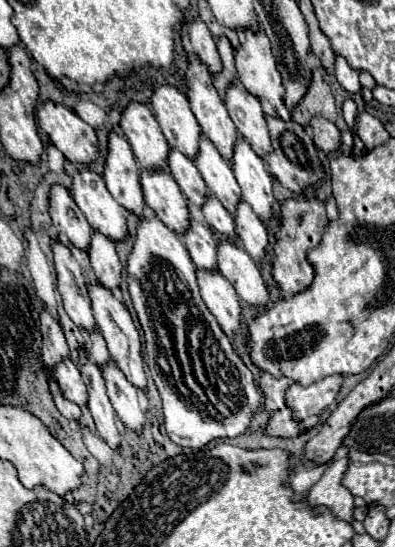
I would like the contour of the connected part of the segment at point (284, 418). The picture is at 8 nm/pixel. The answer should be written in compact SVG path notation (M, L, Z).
M282 408L270 416L268 426L266 426L266 434L278 436L278 438L292 438L292 436L300 434L298 422L292 418L290 408Z

